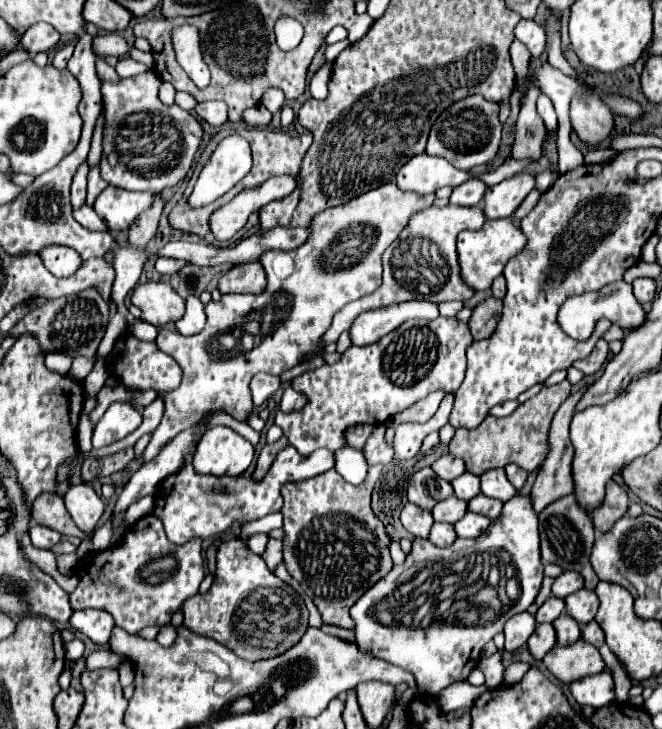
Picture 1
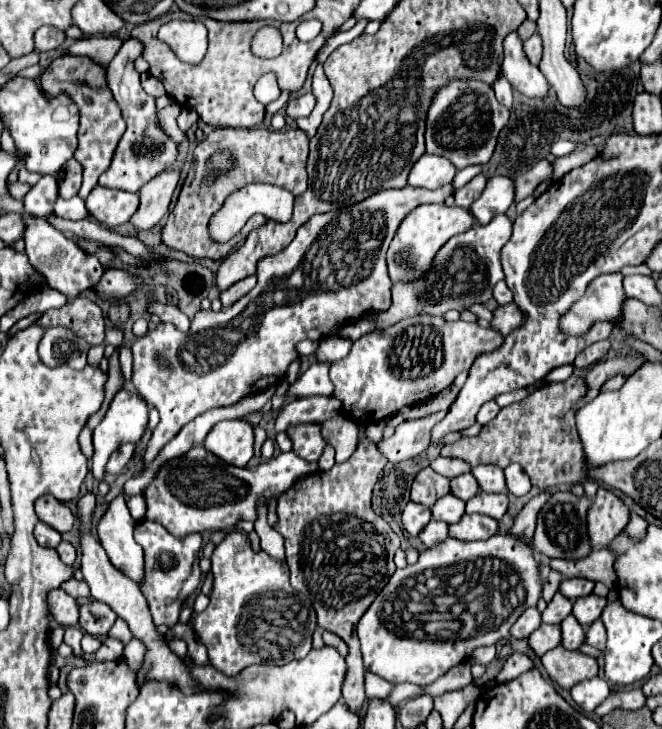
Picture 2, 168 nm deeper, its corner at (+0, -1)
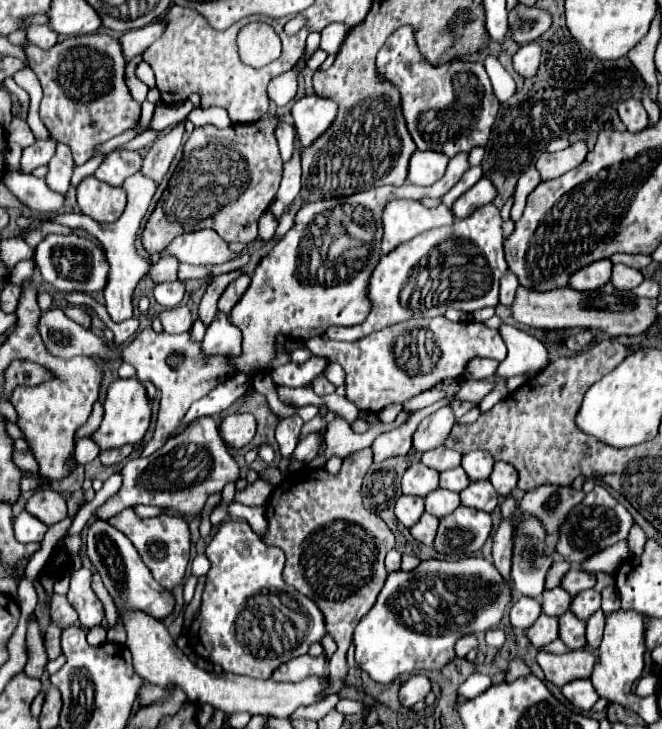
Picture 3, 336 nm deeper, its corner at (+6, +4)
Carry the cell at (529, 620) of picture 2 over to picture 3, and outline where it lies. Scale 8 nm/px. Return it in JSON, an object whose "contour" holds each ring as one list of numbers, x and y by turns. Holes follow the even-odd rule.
{"contour":[[522,597,518,599,512,609,510,609,510,621,514,627,520,627,520,629,528,629,542,613,542,607,536,599,530,599,530,597]]}

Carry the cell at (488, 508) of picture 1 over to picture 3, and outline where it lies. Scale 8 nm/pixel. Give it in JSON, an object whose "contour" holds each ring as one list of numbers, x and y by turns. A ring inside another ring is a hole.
{"contour":[[488,479,472,481,464,491,460,491,460,501,466,507,474,507,474,509,492,513,498,505,498,493,494,491,494,487]]}

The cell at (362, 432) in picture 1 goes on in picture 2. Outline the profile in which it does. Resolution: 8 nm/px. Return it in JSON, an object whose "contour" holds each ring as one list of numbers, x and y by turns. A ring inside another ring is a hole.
{"contour":[[338,414,322,424,322,436,330,446,334,446,336,462,344,462,356,450,356,444,360,440,360,428,354,420,346,420]]}

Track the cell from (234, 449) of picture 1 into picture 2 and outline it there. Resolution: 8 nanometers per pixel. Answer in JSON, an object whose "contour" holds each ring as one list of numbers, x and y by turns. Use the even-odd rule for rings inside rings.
{"contour":[[222,420,208,432,204,448,226,464,244,468,254,456,254,432,244,420]]}

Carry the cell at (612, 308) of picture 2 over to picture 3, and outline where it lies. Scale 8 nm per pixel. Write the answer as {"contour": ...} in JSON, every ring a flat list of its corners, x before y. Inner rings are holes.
{"contour":[[600,259,586,267,580,267,576,273,570,275,568,281,578,291,592,291,594,287,602,287,602,283,610,281,610,267,610,259]]}

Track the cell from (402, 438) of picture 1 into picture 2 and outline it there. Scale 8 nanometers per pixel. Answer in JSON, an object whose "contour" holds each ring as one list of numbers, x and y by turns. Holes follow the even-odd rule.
{"contour":[[436,412,432,416,420,418,420,420,408,420,396,426,394,436,388,440,382,440,378,444,380,452,390,460,390,462,402,462,416,458,430,446,430,434,432,428,446,416,446,412]]}

